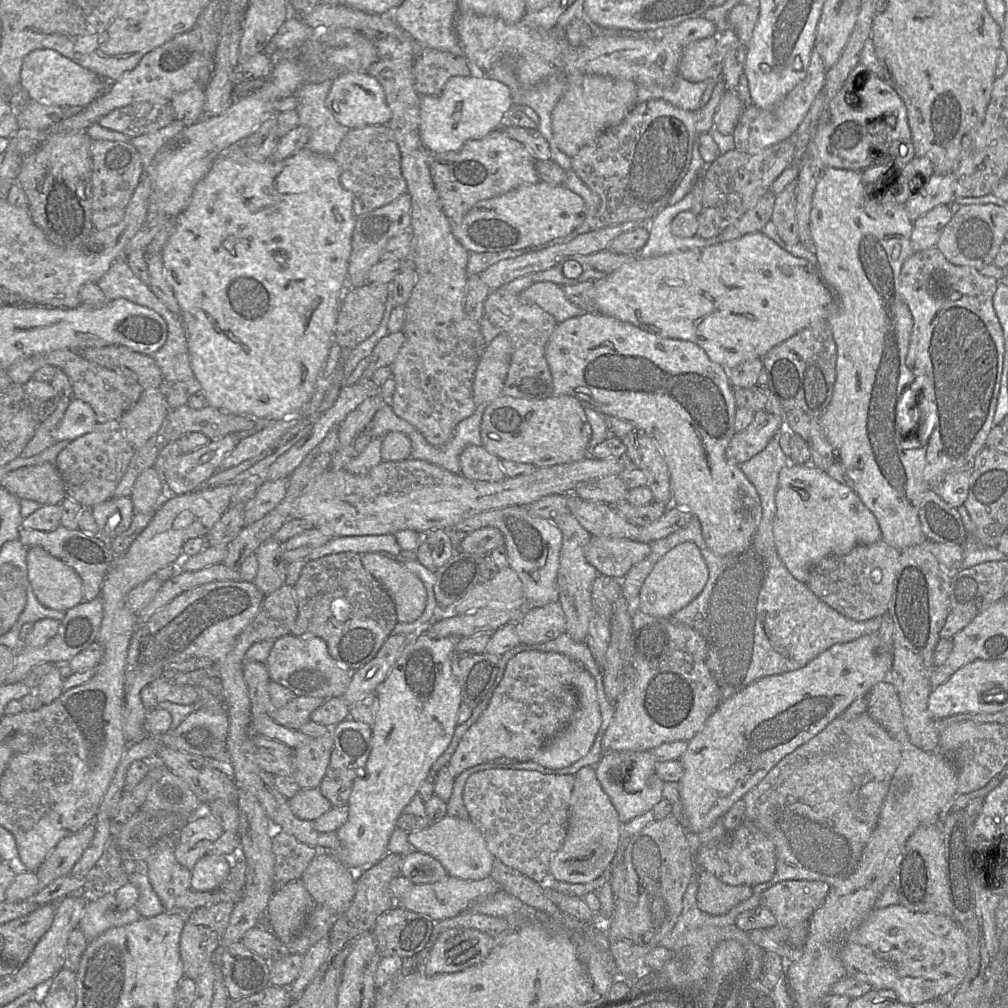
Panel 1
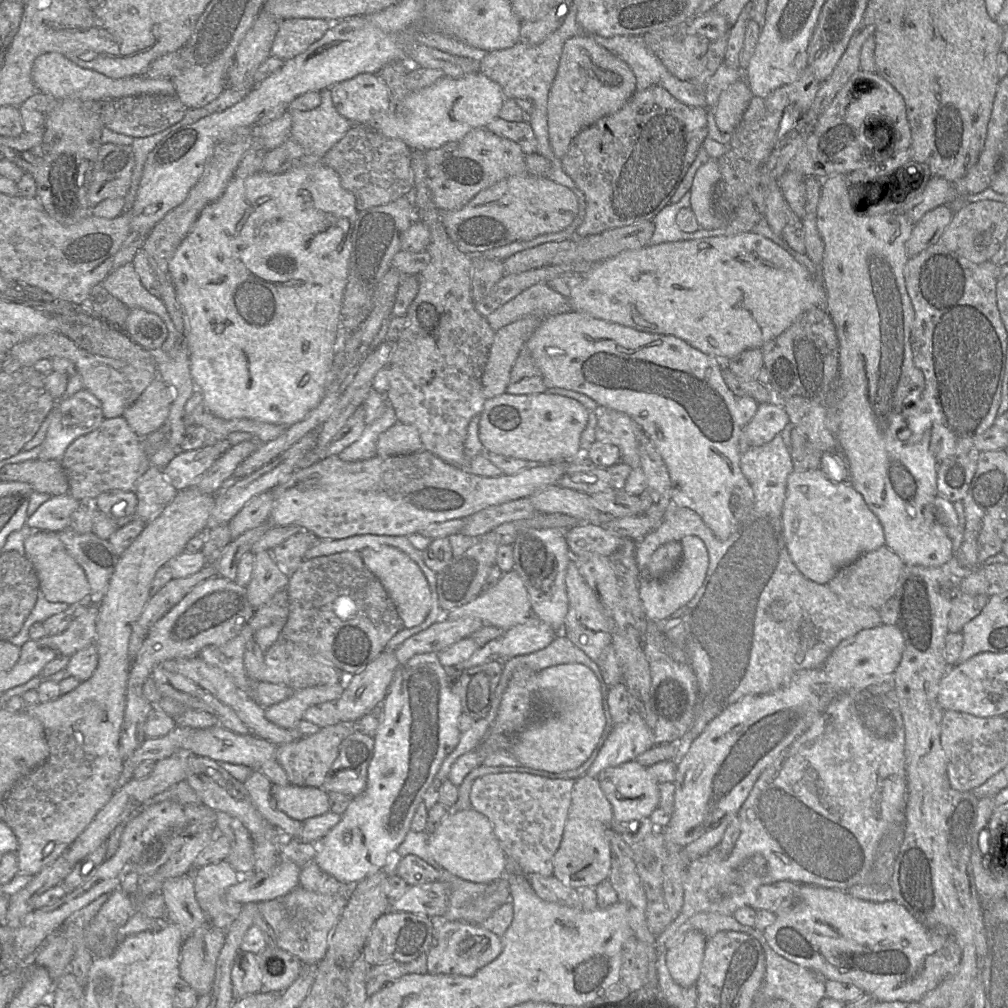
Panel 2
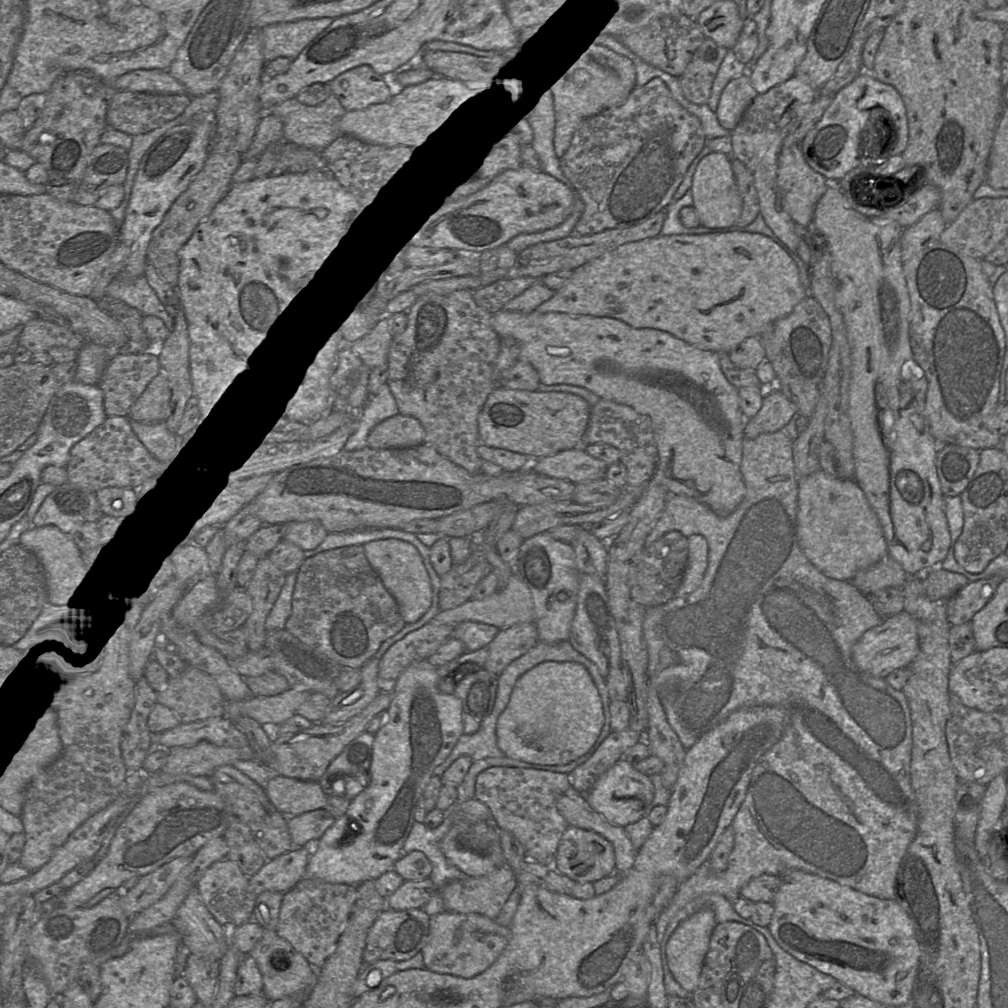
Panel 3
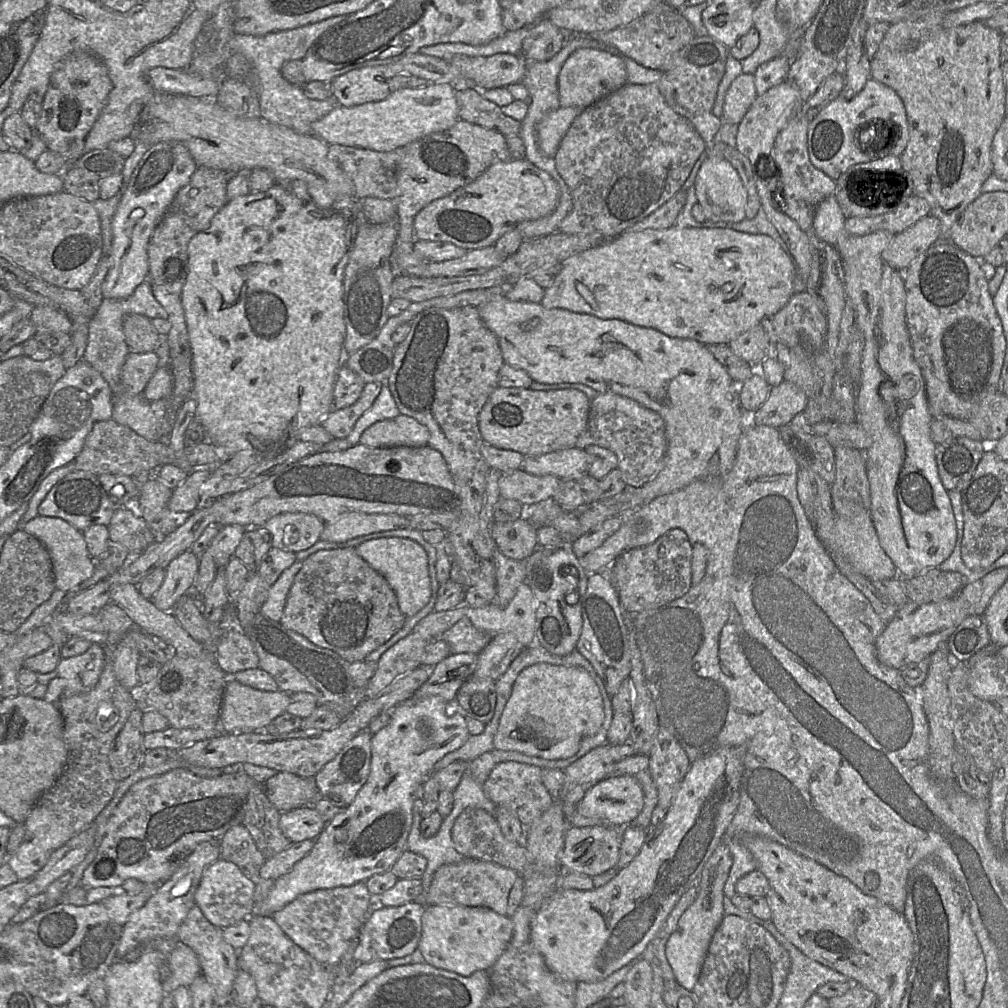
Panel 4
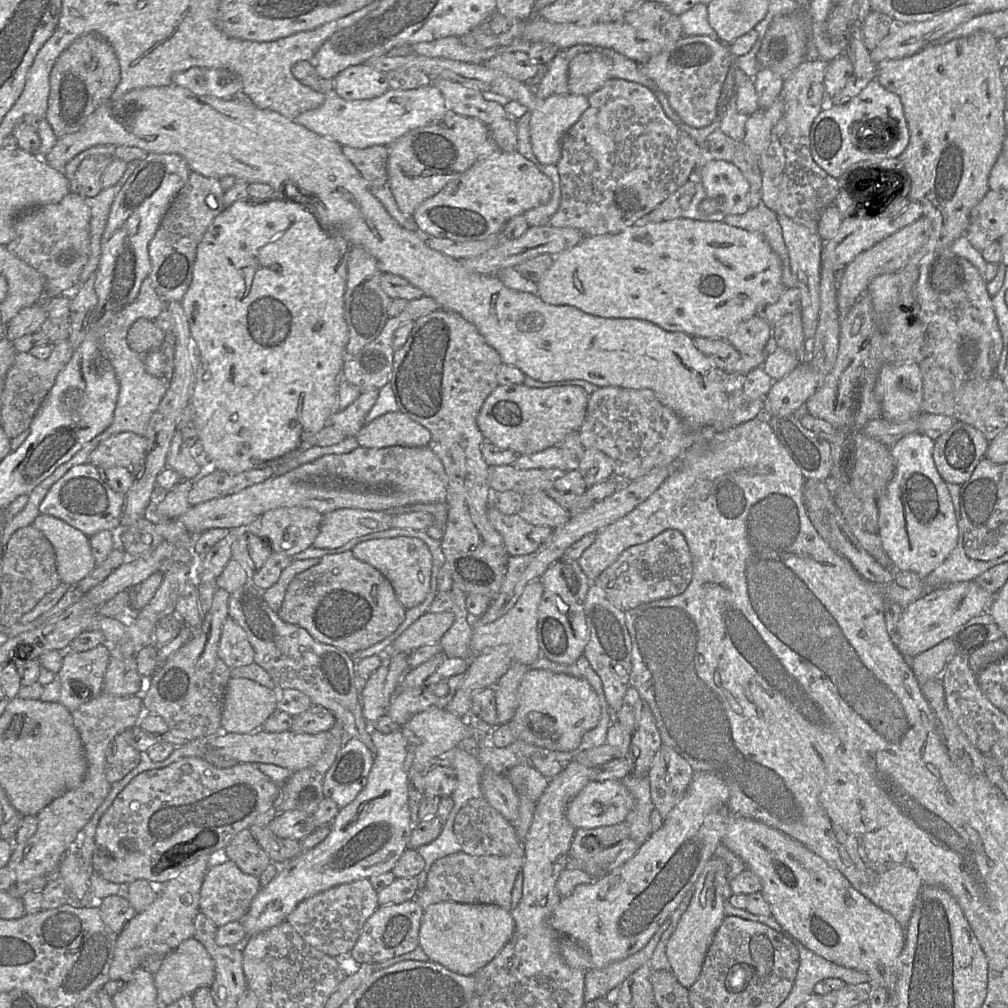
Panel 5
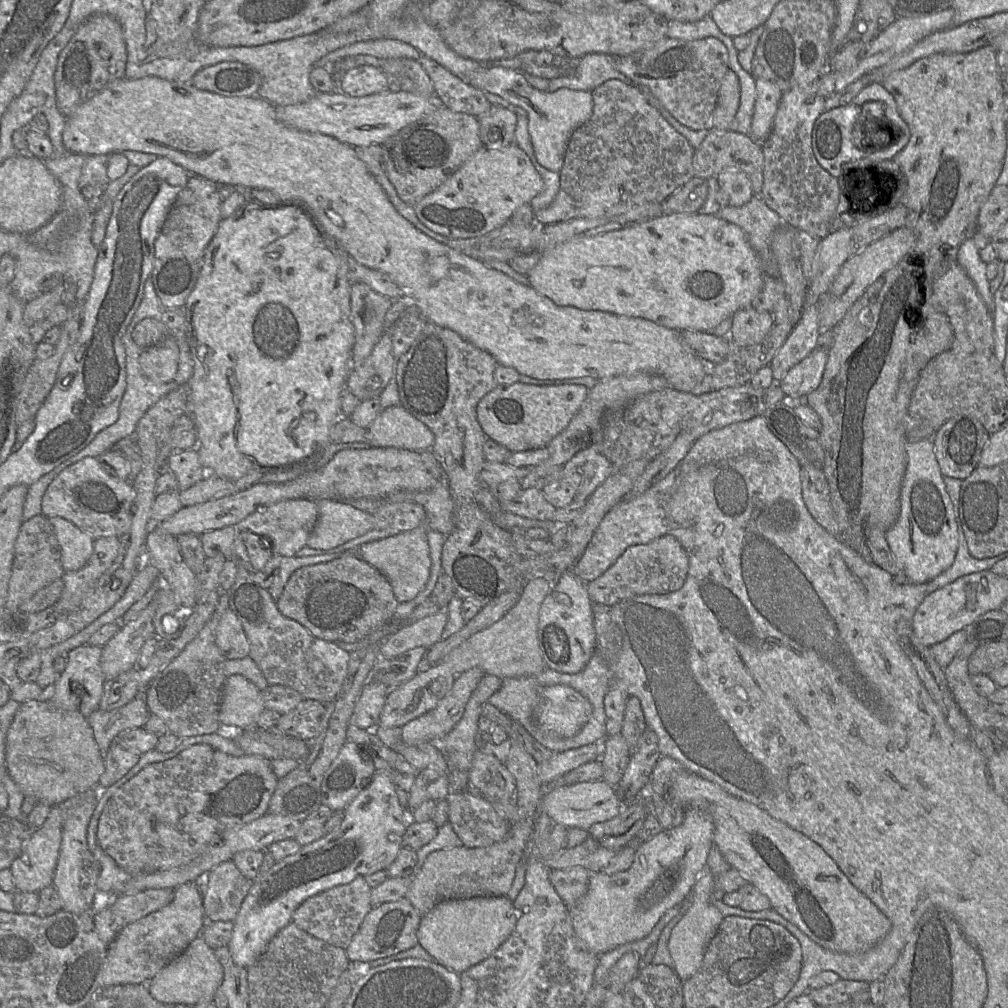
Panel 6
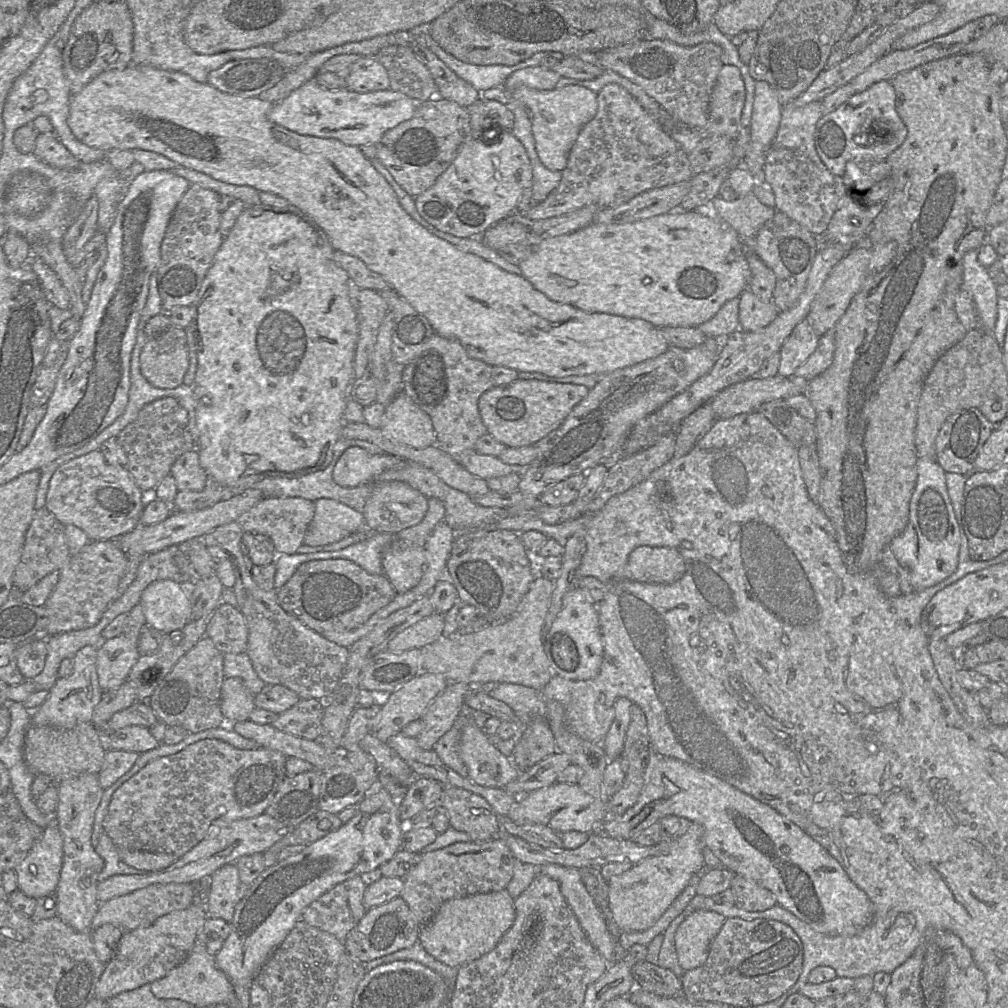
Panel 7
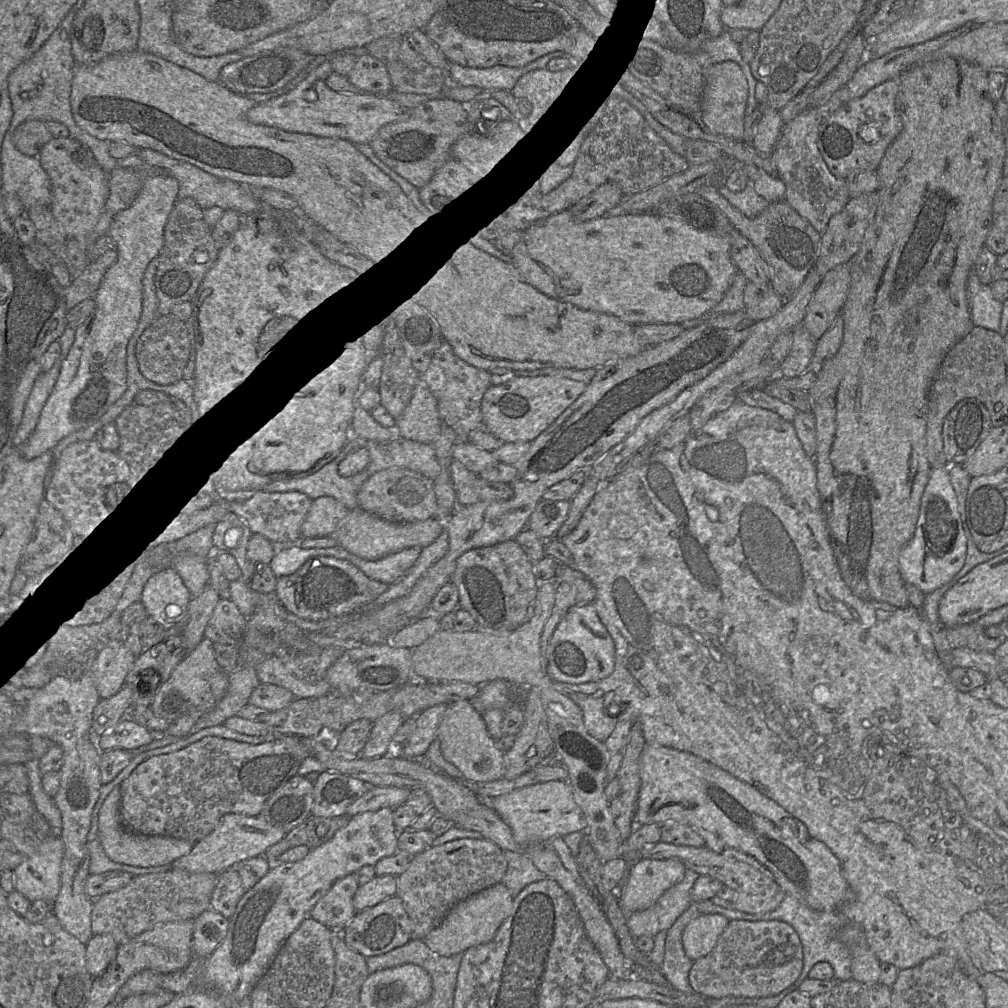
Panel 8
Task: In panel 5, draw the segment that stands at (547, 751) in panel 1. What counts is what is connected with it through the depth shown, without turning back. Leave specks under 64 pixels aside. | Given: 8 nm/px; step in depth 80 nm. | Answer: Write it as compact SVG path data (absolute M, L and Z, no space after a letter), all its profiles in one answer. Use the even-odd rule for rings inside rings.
M534 669L522 677L514 718L509 723L492 726L492 742L502 748L521 740L553 751L571 751L579 746L586 732L598 725L600 716L598 695L586 679Z

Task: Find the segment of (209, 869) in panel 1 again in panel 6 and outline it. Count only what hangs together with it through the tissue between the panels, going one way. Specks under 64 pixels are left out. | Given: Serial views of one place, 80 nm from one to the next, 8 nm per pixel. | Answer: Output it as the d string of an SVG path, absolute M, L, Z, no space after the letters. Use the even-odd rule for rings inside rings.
M232 860L210 870L204 880L197 882L202 893L203 910L207 922L234 921L253 885Z

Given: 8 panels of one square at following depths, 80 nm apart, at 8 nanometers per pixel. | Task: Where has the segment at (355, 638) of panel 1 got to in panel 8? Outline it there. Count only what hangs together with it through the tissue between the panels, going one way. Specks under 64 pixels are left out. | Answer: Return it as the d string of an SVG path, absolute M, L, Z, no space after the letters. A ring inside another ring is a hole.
M318 556L308 559L295 573L276 577L275 596L294 615L323 621L354 612L384 593L388 584L370 579L347 560Z

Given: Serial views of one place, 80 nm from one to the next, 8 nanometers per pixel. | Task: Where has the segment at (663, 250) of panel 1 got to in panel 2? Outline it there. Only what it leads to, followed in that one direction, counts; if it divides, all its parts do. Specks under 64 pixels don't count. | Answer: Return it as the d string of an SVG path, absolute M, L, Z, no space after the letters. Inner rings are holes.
M690 191L676 203L667 204L652 219L655 225L654 233L648 245L657 245L664 242L675 242L684 240L696 240L707 237L723 236L725 226L719 229L699 228L695 232L683 232L676 222L677 213L682 208L689 208L691 205Z

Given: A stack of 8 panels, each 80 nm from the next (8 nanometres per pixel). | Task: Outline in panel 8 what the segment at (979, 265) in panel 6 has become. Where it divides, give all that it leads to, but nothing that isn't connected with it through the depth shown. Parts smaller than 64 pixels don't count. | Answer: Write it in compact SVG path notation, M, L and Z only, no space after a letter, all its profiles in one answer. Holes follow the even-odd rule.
M974 270L968 277L967 293L973 325L999 331L1003 303L993 297L991 285L983 284Z

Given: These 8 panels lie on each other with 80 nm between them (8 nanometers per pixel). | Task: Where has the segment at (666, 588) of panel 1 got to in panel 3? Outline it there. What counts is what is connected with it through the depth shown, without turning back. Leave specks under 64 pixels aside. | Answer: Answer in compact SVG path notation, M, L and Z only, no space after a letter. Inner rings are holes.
M691 535L688 542L688 562L680 586L674 597L684 597L701 584L708 566L708 543L698 535Z

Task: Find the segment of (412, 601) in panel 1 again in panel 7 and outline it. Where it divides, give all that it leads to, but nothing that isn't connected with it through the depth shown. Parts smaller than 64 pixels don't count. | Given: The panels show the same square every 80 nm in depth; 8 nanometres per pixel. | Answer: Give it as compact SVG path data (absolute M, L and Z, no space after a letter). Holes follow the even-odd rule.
M429 498L428 510L422 521L393 535L391 545L382 557L382 566L397 594L409 591L420 582L426 570L425 544L436 525L444 521L444 516L443 503L437 498Z

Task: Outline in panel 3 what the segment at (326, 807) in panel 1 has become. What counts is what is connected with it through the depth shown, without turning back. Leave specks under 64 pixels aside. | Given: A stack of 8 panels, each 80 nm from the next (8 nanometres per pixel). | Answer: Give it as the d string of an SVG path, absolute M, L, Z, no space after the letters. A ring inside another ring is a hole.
M282 775L271 778L264 786L264 791L275 808L287 817L324 809L328 798L317 781L303 781Z

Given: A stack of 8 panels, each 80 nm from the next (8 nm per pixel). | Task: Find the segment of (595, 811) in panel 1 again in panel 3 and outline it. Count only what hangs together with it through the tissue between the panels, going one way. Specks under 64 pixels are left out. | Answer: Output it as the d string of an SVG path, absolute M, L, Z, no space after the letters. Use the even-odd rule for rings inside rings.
M568 826L556 852L554 869L576 883L594 883L615 873L613 845L594 831Z

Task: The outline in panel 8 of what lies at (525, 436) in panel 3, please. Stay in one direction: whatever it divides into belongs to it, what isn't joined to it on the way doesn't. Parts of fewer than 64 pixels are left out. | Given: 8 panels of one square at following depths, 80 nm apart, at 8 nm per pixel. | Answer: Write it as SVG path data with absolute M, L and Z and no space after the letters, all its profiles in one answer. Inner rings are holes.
M514 376L500 385L491 385L481 399L483 425L502 442L531 442L548 428L587 389L587 384L565 377Z

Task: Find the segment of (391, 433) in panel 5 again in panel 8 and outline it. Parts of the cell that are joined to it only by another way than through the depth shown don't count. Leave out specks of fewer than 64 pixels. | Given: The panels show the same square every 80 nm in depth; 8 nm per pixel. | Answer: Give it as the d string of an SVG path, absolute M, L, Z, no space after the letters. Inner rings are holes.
M420 373L409 404L395 420L396 434L407 440L432 444L439 435L441 425L436 398Z

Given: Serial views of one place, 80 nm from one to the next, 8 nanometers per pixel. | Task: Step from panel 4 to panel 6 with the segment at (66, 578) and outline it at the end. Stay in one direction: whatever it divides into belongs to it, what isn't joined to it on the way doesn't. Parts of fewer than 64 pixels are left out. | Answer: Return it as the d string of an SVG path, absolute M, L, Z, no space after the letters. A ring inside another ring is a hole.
M47 517L61 547L61 561L65 572L82 568L93 552L94 539L61 517Z

